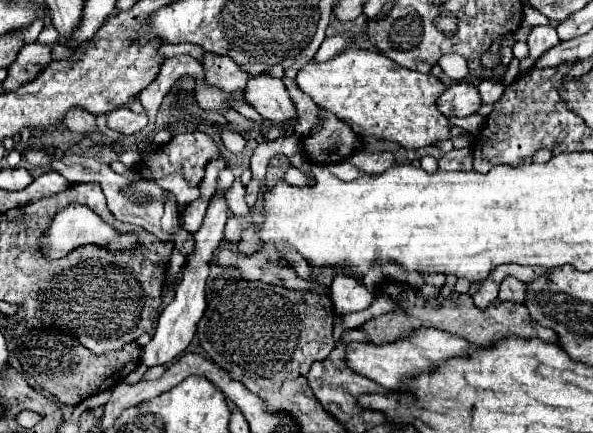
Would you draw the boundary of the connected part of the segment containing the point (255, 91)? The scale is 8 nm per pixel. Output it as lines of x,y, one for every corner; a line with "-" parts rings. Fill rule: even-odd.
267,73
255,75
249,79
243,99
271,123
287,123
297,117
295,105
281,79
275,79

